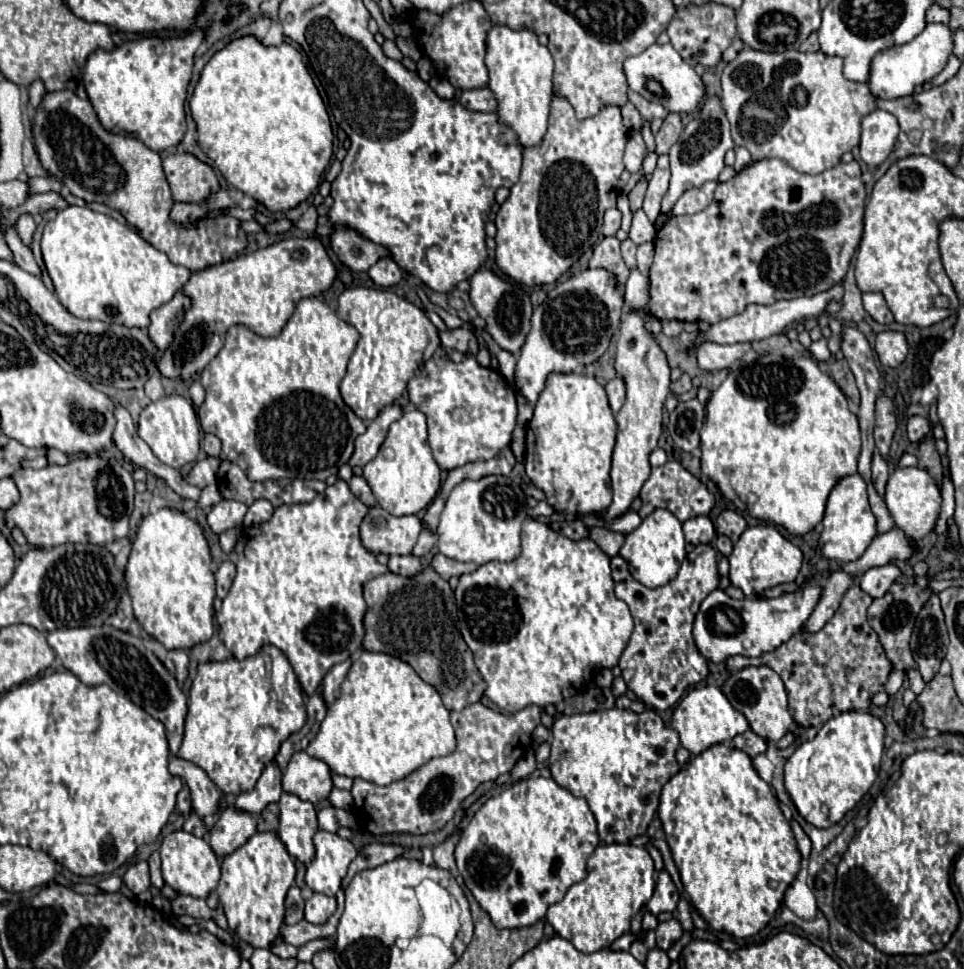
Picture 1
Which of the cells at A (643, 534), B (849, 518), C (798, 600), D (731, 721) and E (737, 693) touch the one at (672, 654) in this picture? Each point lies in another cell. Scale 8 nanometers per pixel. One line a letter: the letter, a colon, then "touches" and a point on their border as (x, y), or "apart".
A: touches (644, 584)
B: apart
C: touches (693, 624)
D: touches (681, 697)
E: apart

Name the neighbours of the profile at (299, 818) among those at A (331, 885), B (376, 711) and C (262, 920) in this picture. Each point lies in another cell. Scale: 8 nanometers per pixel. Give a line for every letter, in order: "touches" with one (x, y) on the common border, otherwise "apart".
A: touches (314, 847)
B: apart
C: touches (284, 845)

